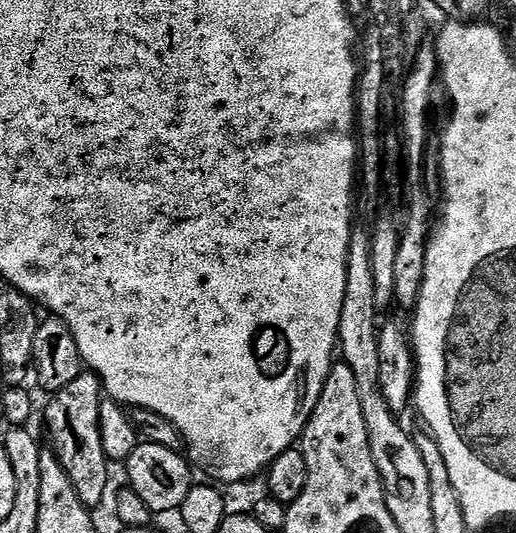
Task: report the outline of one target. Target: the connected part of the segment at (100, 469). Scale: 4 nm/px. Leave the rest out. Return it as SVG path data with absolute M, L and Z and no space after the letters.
M82 371L71 386L61 389L52 397L45 416L49 419L49 428L53 434L56 455L67 470L79 498L90 510L105 500L105 491L109 488L109 467L111 461L105 453L103 435L103 381L95 372Z

